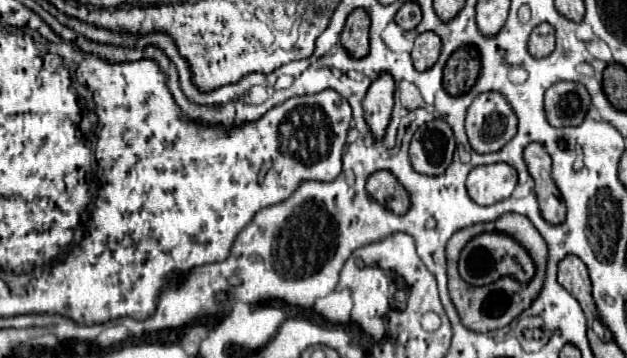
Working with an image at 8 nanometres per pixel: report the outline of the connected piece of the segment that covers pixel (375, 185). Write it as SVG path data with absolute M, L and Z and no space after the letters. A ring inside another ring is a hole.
M375 171L367 179L367 193L397 215L409 211L409 193L391 171Z

